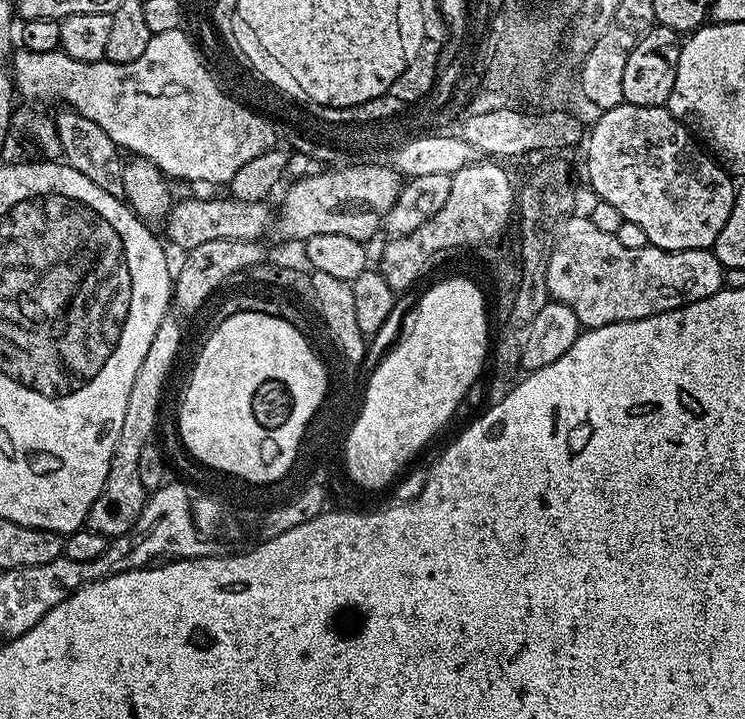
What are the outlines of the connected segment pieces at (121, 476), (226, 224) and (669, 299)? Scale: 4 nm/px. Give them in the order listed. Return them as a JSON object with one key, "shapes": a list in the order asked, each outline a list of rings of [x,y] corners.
{"shapes":[[[[165,316],[162,326],[158,326],[158,334],[154,334],[154,342],[150,342],[150,350],[146,350],[146,358],[142,358],[142,366],[138,366],[134,386],[130,386],[130,402],[126,402],[126,418],[122,418],[122,431],[114,446],[114,458],[110,458],[110,474],[106,474],[106,486],[102,486],[102,494],[98,494],[98,498],[94,498],[94,506],[90,506],[87,531],[109,538],[121,536],[126,534],[126,530],[130,530],[130,526],[134,526],[134,522],[138,522],[138,514],[142,514],[146,489],[138,475],[138,457],[142,454],[142,446],[153,439],[152,431],[157,431],[158,421],[161,419],[160,399],[164,396],[164,383],[167,382],[168,375],[173,374],[182,352],[180,324],[174,316]]],[[[233,198],[227,200],[180,200],[168,209],[166,225],[168,236],[180,247],[187,250],[202,246],[202,242],[217,241],[218,238],[259,241],[274,224],[274,208],[265,201],[244,202]]],[[[573,214],[560,229],[560,236],[550,254],[546,282],[549,297],[570,306],[570,310],[578,314],[580,325],[589,329],[657,316],[675,308],[683,308],[685,304],[693,304],[702,298],[710,298],[724,287],[724,270],[715,251],[703,248],[671,252],[651,246],[642,250],[629,250],[622,246],[622,242],[618,242],[616,234],[598,230],[587,215]]]]}

